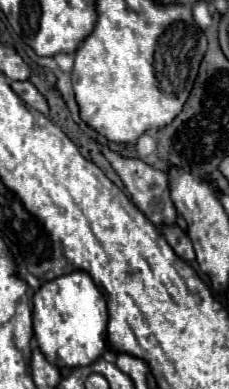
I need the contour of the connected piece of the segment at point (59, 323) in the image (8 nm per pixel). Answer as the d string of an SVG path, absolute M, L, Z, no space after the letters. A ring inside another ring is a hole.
M75 270L41 284L33 296L33 330L45 358L59 368L93 364L107 348L107 304L89 274Z

